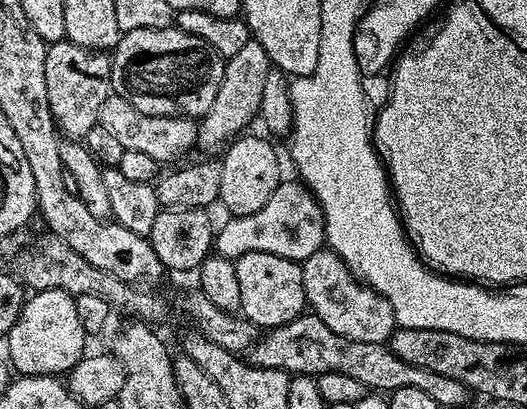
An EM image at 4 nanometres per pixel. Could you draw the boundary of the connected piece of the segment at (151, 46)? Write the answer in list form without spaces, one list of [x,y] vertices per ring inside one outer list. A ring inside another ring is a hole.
[[[175,27],[129,29],[116,44],[111,59],[111,92],[115,96],[126,99],[146,115],[193,119],[210,111],[222,83],[225,63],[210,43],[202,43],[202,39],[194,39],[194,35],[186,35],[186,31]]]

